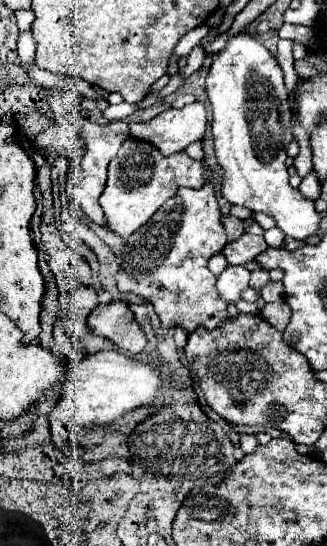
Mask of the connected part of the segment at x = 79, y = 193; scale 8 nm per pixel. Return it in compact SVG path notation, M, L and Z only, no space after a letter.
M80 118L76 122L76 130L80 132L82 140L84 140L84 146L86 146L86 152L84 152L84 158L82 158L82 168L80 168L80 180L74 188L74 200L80 204L80 208L84 210L84 214L98 226L108 226L108 222L102 222L102 208L98 204L98 198L106 186L106 170L108 170L108 162L114 158L114 154L118 152L120 144L128 138L128 124L118 120L118 122L110 122L106 126L100 126L100 124L94 124L86 118Z

